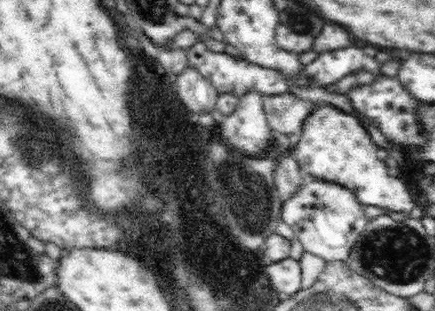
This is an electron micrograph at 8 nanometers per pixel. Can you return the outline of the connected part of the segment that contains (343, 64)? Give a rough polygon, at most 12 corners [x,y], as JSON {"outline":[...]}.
{"outline":[[362,49],[326,51],[305,65],[317,86],[332,86],[365,69],[383,75]]}

